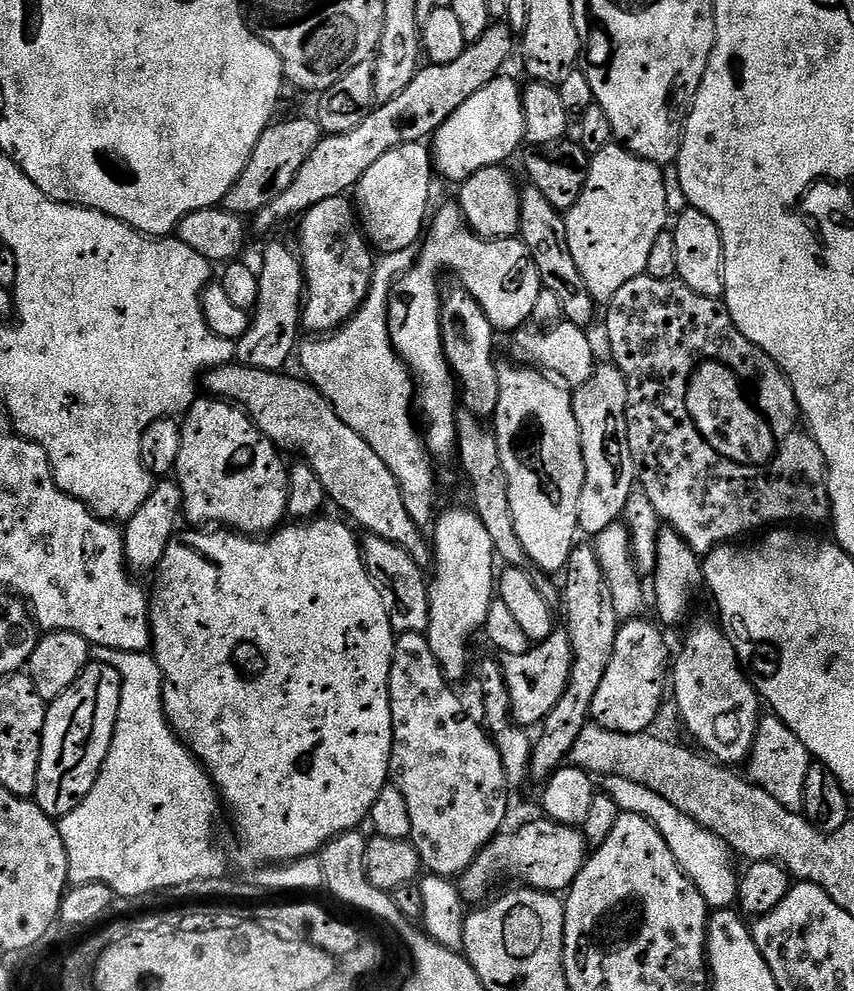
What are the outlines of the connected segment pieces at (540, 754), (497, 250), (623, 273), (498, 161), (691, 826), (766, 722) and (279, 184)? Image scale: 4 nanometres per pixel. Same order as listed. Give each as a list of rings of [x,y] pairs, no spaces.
[[[588,542],[577,543],[573,548],[562,573],[562,609],[568,615],[566,631],[572,643],[570,682],[566,686],[566,694],[558,698],[558,706],[554,706],[543,724],[539,725],[540,737],[535,737],[532,761],[528,767],[533,781],[547,782],[571,757],[578,734],[582,734],[590,722],[594,694],[598,694],[598,686],[606,675],[606,666],[610,666],[614,642],[622,623],[622,617],[614,610],[610,582],[606,582],[606,574],[602,570],[602,562],[598,562],[595,547],[591,543],[584,543]]]
[[[456,202],[445,203],[435,211],[430,227],[423,237],[416,263],[392,285],[392,293],[388,299],[388,325],[392,345],[416,383],[414,408],[422,425],[424,445],[437,461],[448,460],[451,456],[453,459],[458,452],[458,385],[444,353],[440,325],[440,275],[443,272],[453,272],[460,279],[457,280],[459,287],[466,289],[483,305],[489,303],[488,295],[491,294],[492,288],[516,288],[516,320],[520,326],[527,325],[524,323],[535,314],[536,307],[540,304],[540,296],[542,297],[544,292],[538,266],[534,266],[534,258],[530,258],[530,250],[526,250],[523,240],[485,240],[484,237],[477,236],[468,227],[460,205]]]
[[[611,142],[591,157],[586,186],[578,202],[574,202],[574,206],[567,209],[564,221],[570,254],[574,257],[582,278],[586,278],[590,294],[598,302],[612,300],[614,294],[618,294],[618,290],[626,286],[626,282],[647,273],[646,262],[650,259],[654,241],[658,239],[658,234],[662,234],[669,227],[670,213],[666,206],[664,168],[649,160],[638,158],[619,142]]]
[[[508,74],[495,76],[486,86],[482,86],[482,90],[478,90],[478,94],[466,98],[466,102],[462,102],[462,106],[458,106],[458,110],[454,110],[454,114],[450,114],[450,118],[446,118],[446,122],[442,122],[442,126],[431,137],[430,151],[432,153],[432,163],[435,171],[445,176],[443,179],[456,180],[455,182],[463,182],[471,178],[474,174],[478,174],[478,170],[486,170],[503,165],[504,160],[508,160],[512,155],[521,151],[524,139],[524,94],[521,85],[515,84],[508,77]]]
[[[606,776],[602,780],[602,788],[610,794],[610,798],[614,798],[614,802],[618,802],[621,813],[633,812],[646,818],[656,827],[658,834],[666,838],[670,854],[674,854],[680,869],[690,878],[690,882],[694,882],[702,898],[706,898],[709,909],[728,910],[733,907],[738,887],[738,872],[732,869],[734,856],[722,838],[706,830],[701,824],[682,814],[682,810],[666,802],[666,798],[654,794],[654,790],[638,782],[630,782],[621,776]]]
[[[775,714],[761,715],[752,754],[746,761],[747,779],[766,790],[766,794],[770,794],[770,798],[774,798],[786,810],[803,813],[806,774],[813,763],[806,746],[802,746],[799,738]]]
[[[311,115],[300,116],[297,120],[279,120],[269,124],[262,138],[258,138],[258,146],[254,146],[254,154],[250,154],[250,162],[246,162],[246,170],[242,170],[238,182],[230,186],[222,201],[223,208],[228,212],[245,218],[255,217],[257,212],[270,206],[270,202],[274,202],[274,198],[278,198],[282,190],[290,187],[298,170],[302,170],[302,162],[306,162],[306,158],[314,154],[322,133],[320,125]]]

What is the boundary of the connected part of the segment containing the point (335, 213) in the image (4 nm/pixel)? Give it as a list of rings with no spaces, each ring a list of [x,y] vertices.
[[[347,195],[326,198],[305,212],[300,224],[298,251],[304,264],[306,295],[302,324],[312,334],[331,334],[342,327],[368,297],[372,286],[374,252],[358,219],[357,209]]]

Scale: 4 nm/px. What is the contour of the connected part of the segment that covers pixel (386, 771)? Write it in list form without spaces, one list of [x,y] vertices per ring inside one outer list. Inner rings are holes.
[[[313,518],[307,522],[292,522],[287,526],[271,533],[267,538],[253,538],[247,534],[237,534],[232,530],[188,530],[192,532],[177,531],[173,536],[166,554],[162,558],[160,567],[155,573],[156,589],[150,592],[150,619],[152,621],[151,655],[156,657],[158,666],[162,670],[164,679],[164,709],[168,720],[180,739],[192,755],[200,761],[208,770],[208,775],[215,782],[220,792],[221,801],[225,805],[232,804],[236,811],[236,836],[245,844],[244,852],[256,863],[256,866],[275,866],[287,864],[293,860],[302,860],[305,856],[316,856],[336,836],[343,832],[350,832],[361,827],[360,823],[369,819],[374,802],[378,794],[382,794],[385,784],[389,783],[392,770],[392,715],[390,714],[390,666],[394,658],[394,646],[396,645],[397,633],[390,626],[390,609],[384,605],[382,594],[376,588],[376,583],[370,578],[370,574],[364,565],[364,554],[361,541],[356,540],[357,533],[343,519],[324,520],[325,518]]]

